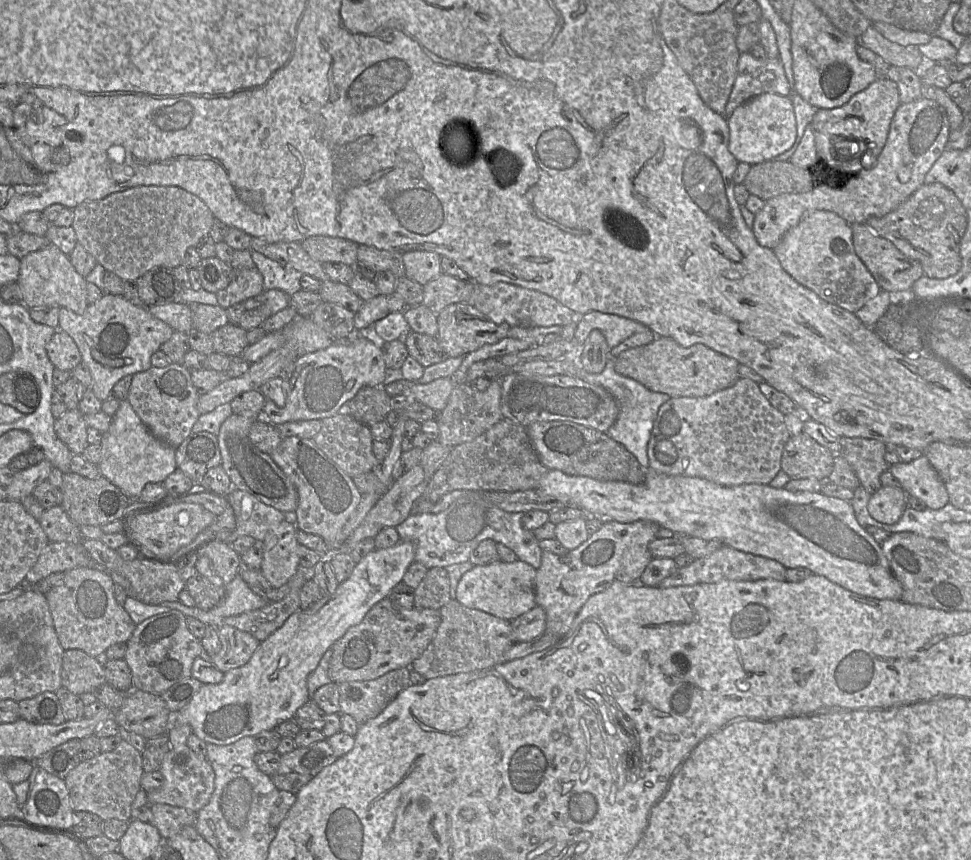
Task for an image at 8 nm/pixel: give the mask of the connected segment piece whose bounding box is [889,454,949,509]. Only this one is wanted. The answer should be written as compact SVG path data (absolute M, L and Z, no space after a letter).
M924 454L911 462L891 465L889 470L907 495L920 499L928 508L941 509L948 504L946 486Z

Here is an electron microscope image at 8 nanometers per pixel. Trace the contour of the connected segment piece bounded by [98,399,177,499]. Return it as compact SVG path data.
M127 399L120 400L116 413L112 416L109 429L103 433L101 440L102 459L98 464L101 476L107 478L130 499L137 499L143 488L150 483L162 483L177 469L174 447L156 438L143 424Z

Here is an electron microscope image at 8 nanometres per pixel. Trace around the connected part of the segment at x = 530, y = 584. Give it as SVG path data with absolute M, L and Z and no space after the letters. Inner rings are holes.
M518 559L514 562L499 560L487 565L475 565L459 580L455 600L468 608L482 610L511 622L536 606L536 570Z

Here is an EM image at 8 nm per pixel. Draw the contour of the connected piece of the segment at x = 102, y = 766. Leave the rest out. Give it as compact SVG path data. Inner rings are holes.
M125 739L111 752L80 762L65 777L74 812L91 812L103 821L118 819L132 820L132 803L141 789L140 781L144 773L142 753Z

